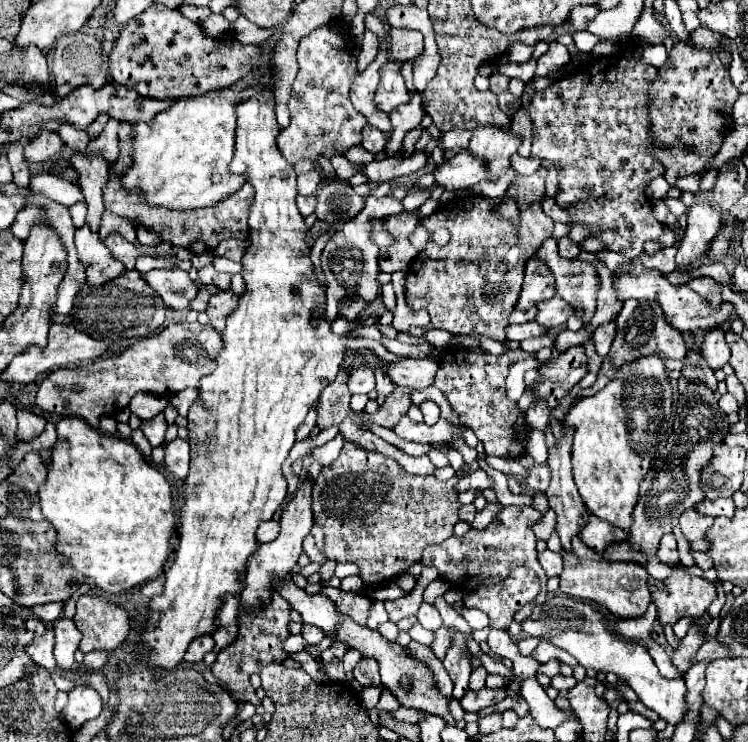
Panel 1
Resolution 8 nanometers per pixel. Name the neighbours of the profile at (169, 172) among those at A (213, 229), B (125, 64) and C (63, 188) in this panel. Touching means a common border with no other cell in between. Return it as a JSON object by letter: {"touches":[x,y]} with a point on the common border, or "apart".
{"A":{"touches":[140,188]},"B":{"touches":[199,92]},"C":"apart"}

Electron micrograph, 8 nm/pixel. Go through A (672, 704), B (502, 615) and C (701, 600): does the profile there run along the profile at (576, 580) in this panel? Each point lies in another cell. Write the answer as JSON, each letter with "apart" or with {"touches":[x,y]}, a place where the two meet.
{"A":{"touches":[574,597]},"B":"apart","C":{"touches":[657,588]}}

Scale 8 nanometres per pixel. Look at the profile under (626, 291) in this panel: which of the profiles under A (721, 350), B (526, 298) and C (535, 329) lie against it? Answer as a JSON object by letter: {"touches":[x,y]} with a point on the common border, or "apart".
{"A":{"touches":[712,329]},"B":"apart","C":"apart"}

